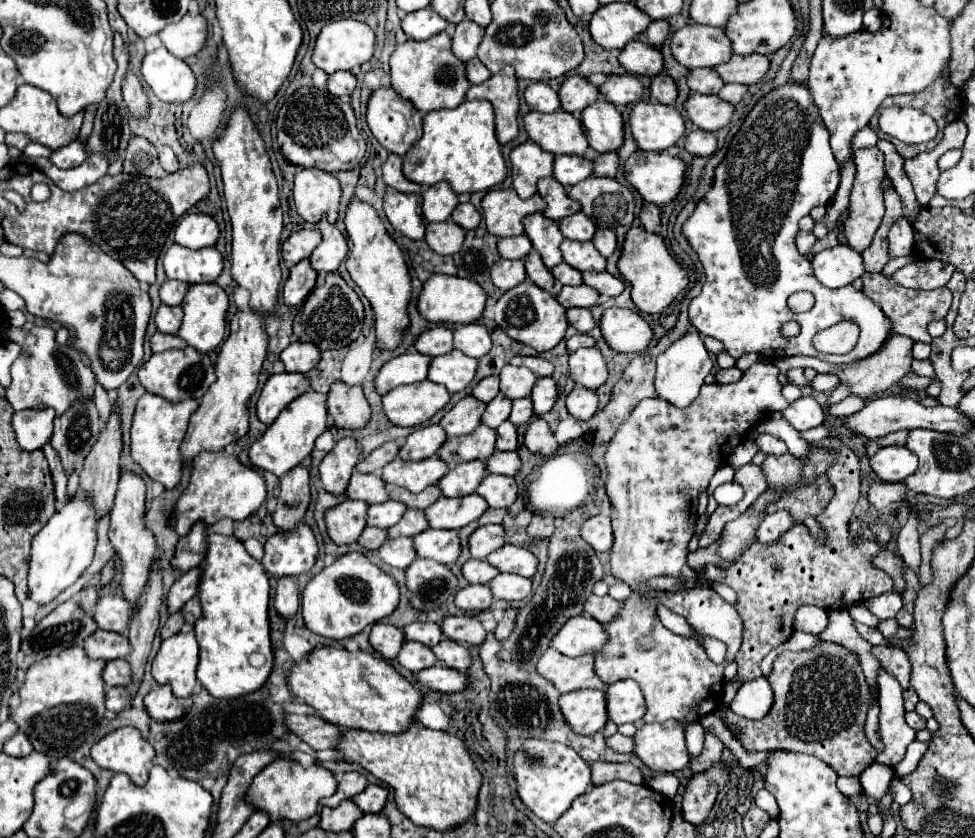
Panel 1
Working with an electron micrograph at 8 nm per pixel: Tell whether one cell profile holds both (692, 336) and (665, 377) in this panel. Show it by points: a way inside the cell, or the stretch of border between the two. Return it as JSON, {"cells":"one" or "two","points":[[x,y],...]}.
{"cells":"one","points":[[679,374]]}

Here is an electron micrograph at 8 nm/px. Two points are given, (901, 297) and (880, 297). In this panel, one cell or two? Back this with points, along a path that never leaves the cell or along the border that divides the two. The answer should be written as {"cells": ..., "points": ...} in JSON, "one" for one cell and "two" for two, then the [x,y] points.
{"cells":"one","points":[[890,297]]}

